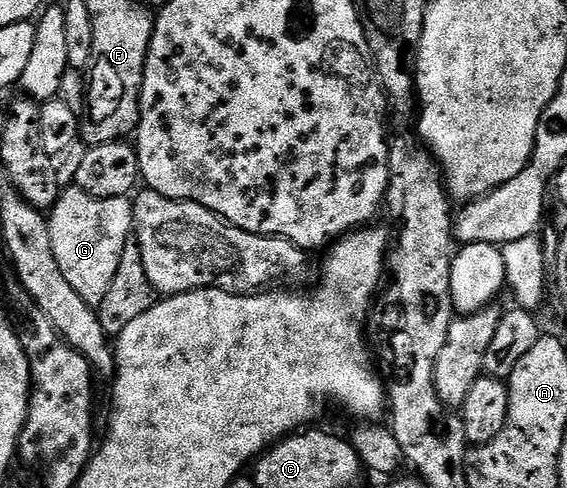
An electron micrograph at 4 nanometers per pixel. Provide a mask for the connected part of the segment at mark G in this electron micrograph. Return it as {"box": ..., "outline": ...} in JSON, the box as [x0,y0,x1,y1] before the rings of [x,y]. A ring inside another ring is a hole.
{"box":[49,187,135,307],"outline":[[[77,187],[70,188],[60,192],[57,203],[49,210],[49,239],[53,239],[53,256],[69,287],[85,303],[98,307],[113,283],[113,275],[117,275],[125,243],[132,240],[135,207],[130,196],[101,199]]]}

